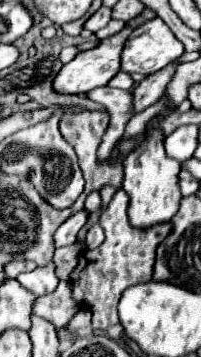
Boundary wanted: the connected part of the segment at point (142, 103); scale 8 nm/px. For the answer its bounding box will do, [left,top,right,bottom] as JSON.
[132,59,180,113]

